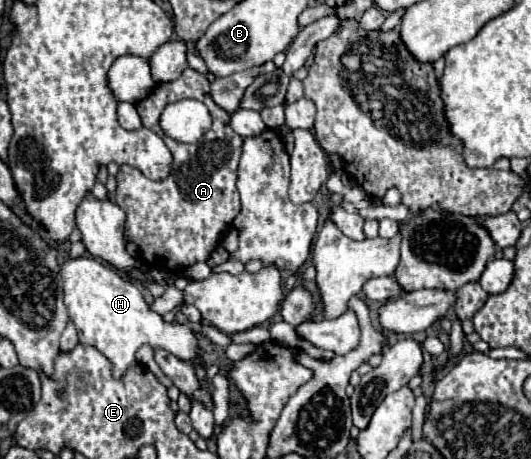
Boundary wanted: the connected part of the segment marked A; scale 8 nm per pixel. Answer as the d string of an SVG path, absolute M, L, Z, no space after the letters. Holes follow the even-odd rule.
M187 68L177 80L171 82L157 82L155 88L151 90L151 94L147 98L143 98L141 102L137 102L137 110L143 118L143 126L153 130L155 134L159 134L163 138L163 142L167 144L167 148L173 154L173 172L165 178L165 180L149 180L145 178L137 168L133 166L121 166L117 178L117 194L115 194L115 202L123 208L123 212L127 214L127 222L125 222L125 234L129 238L133 238L139 244L141 256L145 258L145 262L153 268L159 270L183 270L195 262L205 262L213 250L223 242L225 234L231 230L233 220L237 218L239 210L241 210L241 202L239 202L239 192L235 188L237 182L237 162L241 156L241 146L243 146L243 138L237 136L237 132L231 128L229 120L231 114L225 112L223 108L219 108L211 96L209 96L209 82L205 76L197 74L195 70ZM183 98L193 98L203 102L211 116L213 116L213 126L209 132L203 134L203 138L197 144L181 144L177 140L171 140L169 136L165 136L165 132L159 128L159 114L161 108L173 100L183 100Z

